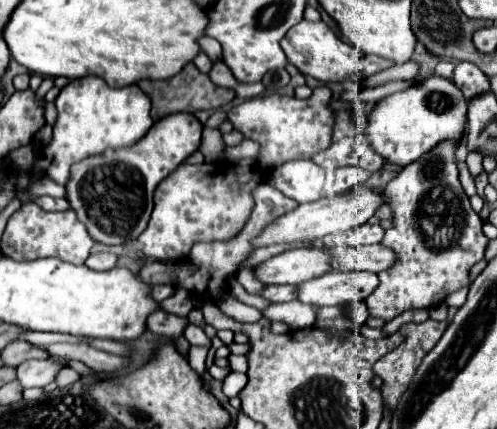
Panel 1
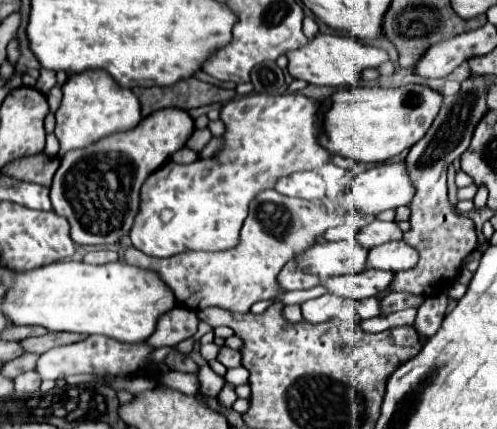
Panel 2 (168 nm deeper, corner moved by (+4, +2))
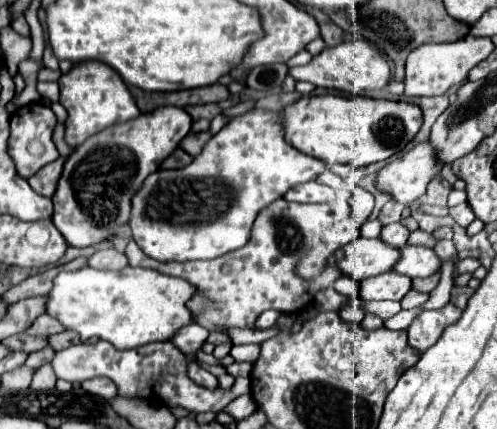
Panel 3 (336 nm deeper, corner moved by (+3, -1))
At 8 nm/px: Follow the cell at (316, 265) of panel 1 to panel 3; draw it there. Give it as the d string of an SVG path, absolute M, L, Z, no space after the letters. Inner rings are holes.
M358 237L346 247L338 249L330 257L330 263L334 263L344 275L354 277L356 281L364 281L368 277L392 271L398 259L400 249L384 243L382 239Z

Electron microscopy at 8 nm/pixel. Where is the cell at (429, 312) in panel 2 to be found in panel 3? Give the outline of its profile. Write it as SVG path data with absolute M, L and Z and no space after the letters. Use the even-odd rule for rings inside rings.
M448 303L436 311L422 311L408 325L408 345L418 353L424 353L432 343L436 343L446 329L446 325L454 325L460 319L462 309Z

